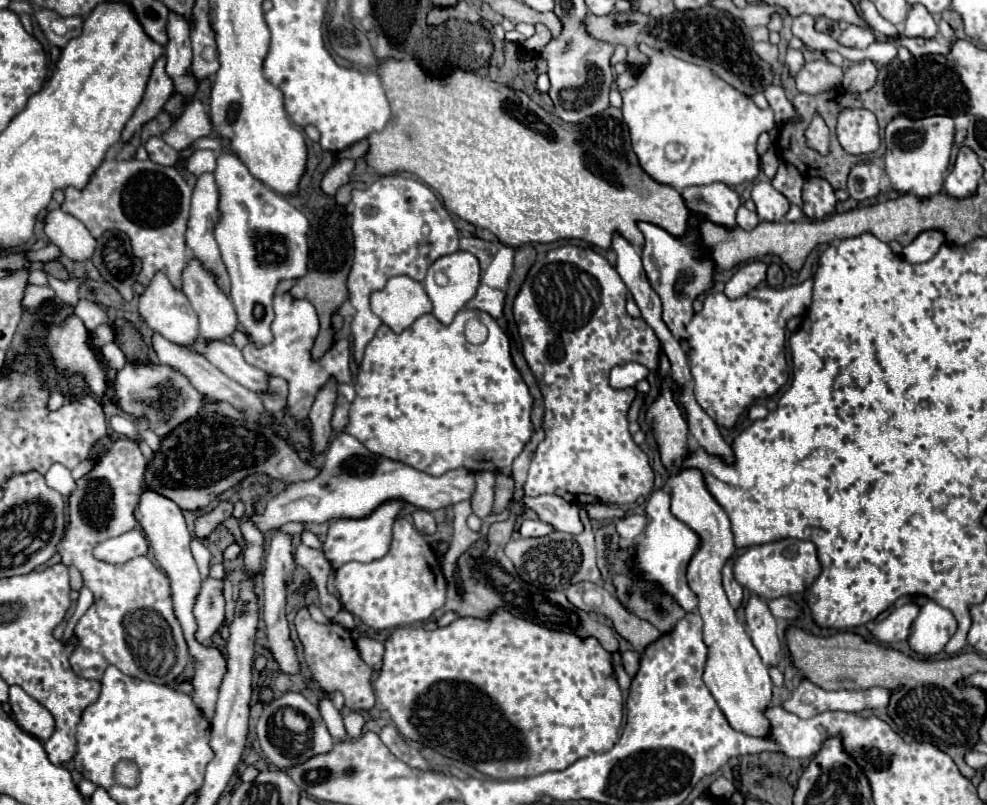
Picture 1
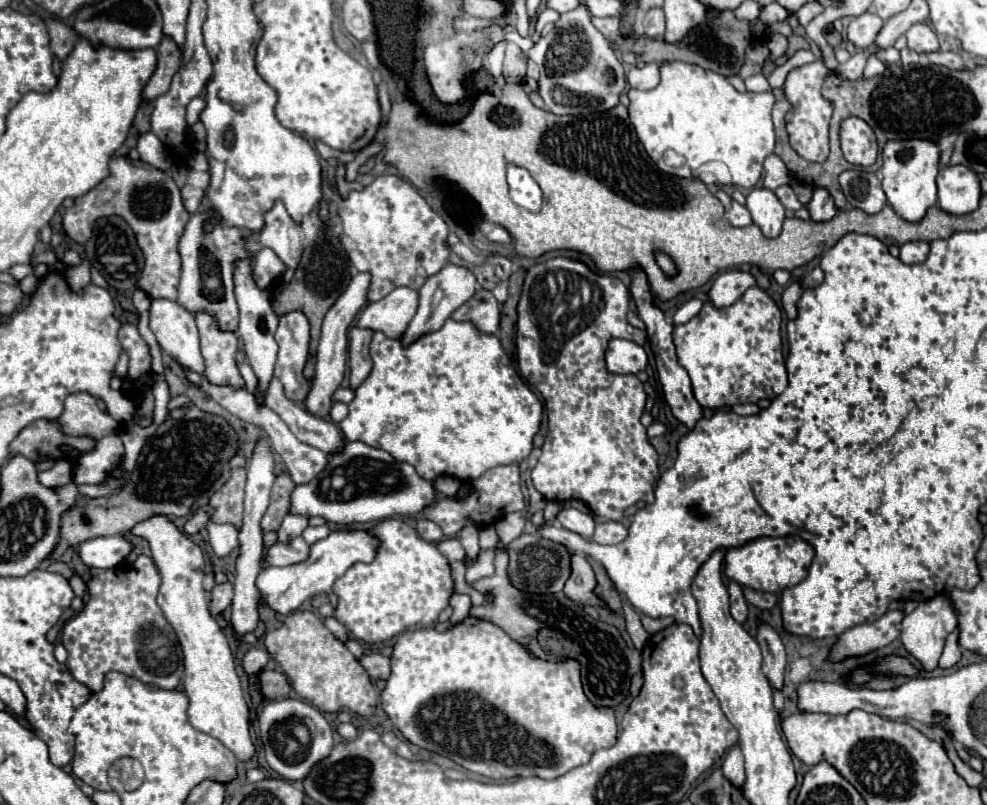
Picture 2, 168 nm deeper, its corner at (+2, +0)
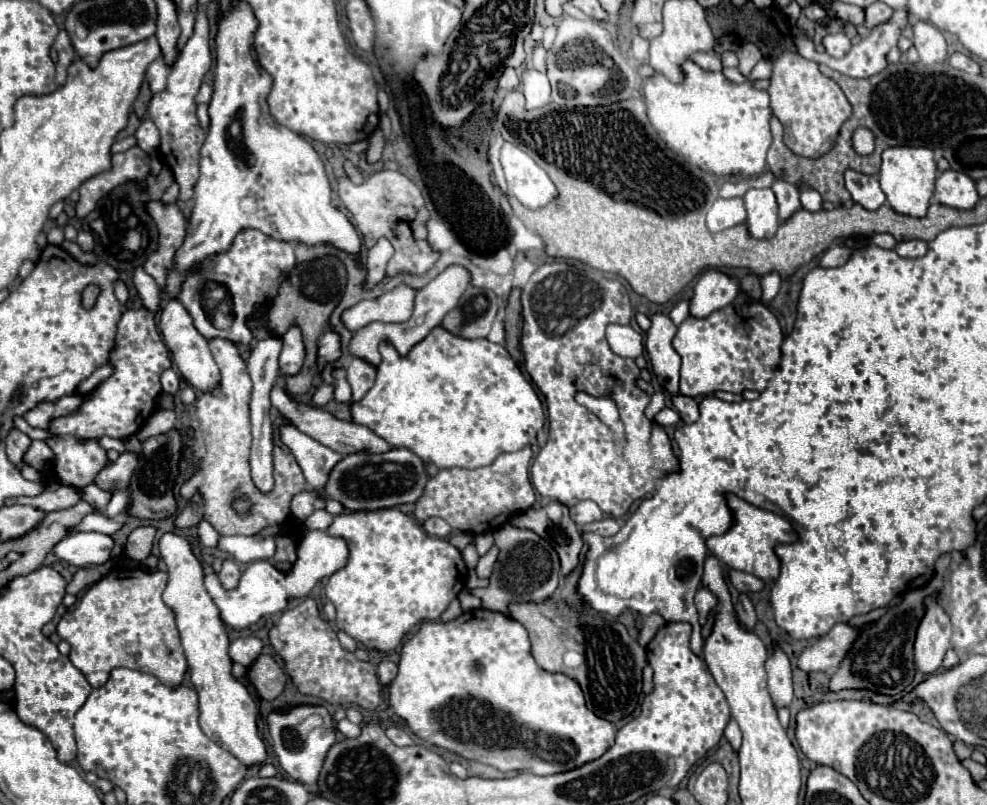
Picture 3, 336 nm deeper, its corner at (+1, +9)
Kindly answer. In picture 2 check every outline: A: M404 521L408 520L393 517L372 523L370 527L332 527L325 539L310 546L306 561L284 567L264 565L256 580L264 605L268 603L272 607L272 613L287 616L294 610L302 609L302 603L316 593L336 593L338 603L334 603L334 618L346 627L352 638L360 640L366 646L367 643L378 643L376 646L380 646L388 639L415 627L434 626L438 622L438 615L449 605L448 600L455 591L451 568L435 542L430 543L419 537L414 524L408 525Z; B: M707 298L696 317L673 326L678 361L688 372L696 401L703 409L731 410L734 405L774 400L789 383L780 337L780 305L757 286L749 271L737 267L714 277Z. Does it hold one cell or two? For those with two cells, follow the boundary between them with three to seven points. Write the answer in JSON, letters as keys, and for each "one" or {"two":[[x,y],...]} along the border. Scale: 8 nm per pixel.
{"A":{"two":[[370,527],[379,540],[375,556],[370,562],[354,562],[333,583],[331,592]]},"B":{"two":[[756,285],[750,286],[733,303],[727,306],[715,305],[707,299]]}}

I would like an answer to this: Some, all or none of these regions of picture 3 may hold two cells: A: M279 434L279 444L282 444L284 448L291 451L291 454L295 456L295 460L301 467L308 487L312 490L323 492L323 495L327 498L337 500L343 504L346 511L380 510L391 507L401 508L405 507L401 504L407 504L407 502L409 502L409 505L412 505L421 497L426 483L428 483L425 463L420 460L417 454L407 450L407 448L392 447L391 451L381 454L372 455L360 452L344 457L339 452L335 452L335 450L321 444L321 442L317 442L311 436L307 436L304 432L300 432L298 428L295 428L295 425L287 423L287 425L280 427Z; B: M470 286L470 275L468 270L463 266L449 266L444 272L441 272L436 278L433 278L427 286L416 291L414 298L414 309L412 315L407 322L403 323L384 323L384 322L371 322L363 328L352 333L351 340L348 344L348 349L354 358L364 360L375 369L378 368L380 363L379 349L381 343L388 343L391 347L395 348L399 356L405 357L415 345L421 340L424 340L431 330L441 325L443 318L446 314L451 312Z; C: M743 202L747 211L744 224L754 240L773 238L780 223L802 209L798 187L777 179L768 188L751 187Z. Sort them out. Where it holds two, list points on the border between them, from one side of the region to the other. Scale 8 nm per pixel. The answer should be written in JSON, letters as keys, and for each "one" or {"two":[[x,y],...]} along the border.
{"A":{"two":[[344,457],[332,468],[323,491]]},"B":"one","C":{"two":[[770,187],[774,194],[775,206],[780,222]]}}

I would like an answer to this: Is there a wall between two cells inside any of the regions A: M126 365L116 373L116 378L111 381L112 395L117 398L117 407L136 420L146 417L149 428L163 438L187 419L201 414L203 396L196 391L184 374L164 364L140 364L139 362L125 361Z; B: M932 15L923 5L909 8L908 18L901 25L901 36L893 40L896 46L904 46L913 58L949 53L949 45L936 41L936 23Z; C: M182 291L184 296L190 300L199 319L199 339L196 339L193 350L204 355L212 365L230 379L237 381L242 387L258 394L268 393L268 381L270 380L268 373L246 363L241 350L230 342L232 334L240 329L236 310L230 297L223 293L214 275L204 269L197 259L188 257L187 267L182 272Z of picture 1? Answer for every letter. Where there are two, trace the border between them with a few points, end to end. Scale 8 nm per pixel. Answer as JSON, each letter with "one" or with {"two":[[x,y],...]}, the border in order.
{"A":"one","B":{"two":[[901,36],[918,37],[935,38]]},"C":{"two":[[199,338],[206,342],[222,339],[229,340]]}}

